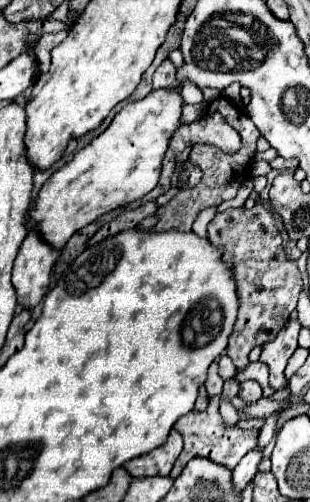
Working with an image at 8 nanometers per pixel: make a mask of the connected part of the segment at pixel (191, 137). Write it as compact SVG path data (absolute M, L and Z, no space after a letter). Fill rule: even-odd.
M218 111L210 113L210 115L204 115L202 119L190 123L190 125L182 125L176 131L176 135L170 141L170 147L166 151L160 183L142 199L142 203L154 201L158 195L162 195L162 193L166 193L170 189L170 177L172 177L174 169L176 169L176 157L182 151L186 151L188 147L194 147L196 143L214 145L224 153L236 153L242 147L242 139L240 139L238 131L234 127L230 127L226 123L226 119L222 119L222 115Z

